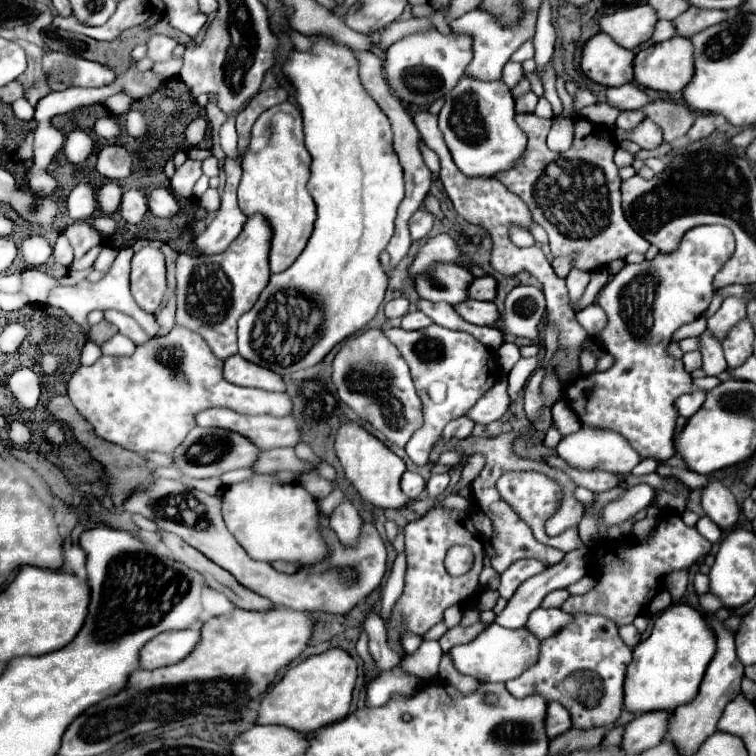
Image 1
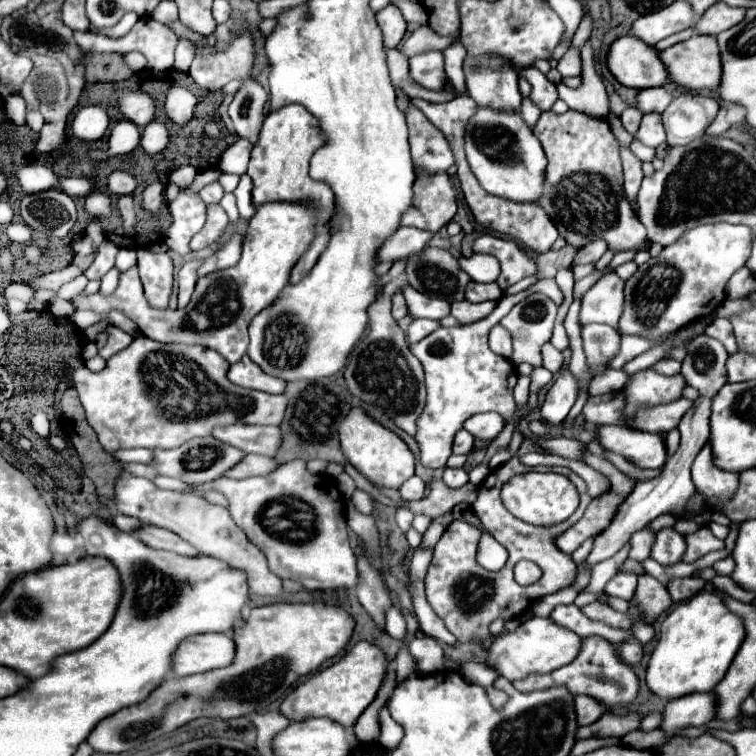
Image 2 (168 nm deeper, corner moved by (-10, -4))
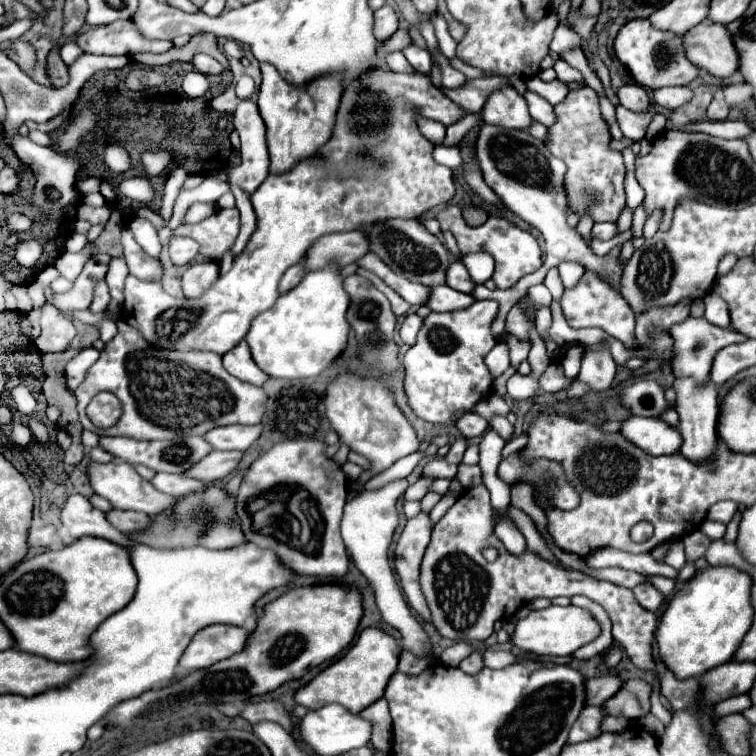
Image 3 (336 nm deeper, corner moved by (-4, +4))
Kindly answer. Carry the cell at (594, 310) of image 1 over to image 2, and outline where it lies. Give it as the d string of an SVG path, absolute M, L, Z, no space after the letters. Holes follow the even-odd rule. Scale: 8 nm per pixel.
M604 323L584 325L582 327L584 353L588 357L588 367L594 373L600 373L608 367L608 361L618 353L620 333Z

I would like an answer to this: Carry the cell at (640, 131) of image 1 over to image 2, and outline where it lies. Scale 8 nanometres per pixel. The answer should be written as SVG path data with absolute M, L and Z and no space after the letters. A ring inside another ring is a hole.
M646 113L642 117L638 133L634 133L634 139L648 145L648 147L660 147L666 141L666 131L662 125L662 119L658 113Z

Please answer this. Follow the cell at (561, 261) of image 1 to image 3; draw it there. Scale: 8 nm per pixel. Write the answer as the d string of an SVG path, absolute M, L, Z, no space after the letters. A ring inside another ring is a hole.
M594 223L594 235L598 235L600 239L612 239L618 233L618 225L616 223Z

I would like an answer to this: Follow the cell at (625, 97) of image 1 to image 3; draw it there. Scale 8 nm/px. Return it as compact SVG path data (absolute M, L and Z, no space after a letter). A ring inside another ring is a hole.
M662 87L654 91L654 103L668 109L678 109L680 105L686 105L692 97L694 91L690 87Z

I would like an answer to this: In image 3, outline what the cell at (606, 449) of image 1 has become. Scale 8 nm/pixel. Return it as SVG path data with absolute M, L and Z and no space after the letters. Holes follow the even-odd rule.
M630 417L622 423L622 435L650 455L672 455L680 451L680 431L660 417Z

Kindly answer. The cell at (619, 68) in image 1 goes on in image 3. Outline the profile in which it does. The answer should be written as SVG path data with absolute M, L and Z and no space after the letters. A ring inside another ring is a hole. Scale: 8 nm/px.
M636 19L626 23L616 41L614 41L614 51L616 57L628 67L636 83L650 87L650 89L660 89L668 85L688 85L698 77L696 65L690 65L684 45L682 45L682 35L668 33L668 31L656 31L648 19Z

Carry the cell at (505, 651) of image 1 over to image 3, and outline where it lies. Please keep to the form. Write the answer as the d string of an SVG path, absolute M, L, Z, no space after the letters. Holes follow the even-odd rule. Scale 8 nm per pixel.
M576 605L568 607L548 607L542 611L532 611L526 619L520 619L516 631L512 635L512 643L524 651L532 651L536 655L572 655L582 645L594 641L600 635L598 621L586 611Z

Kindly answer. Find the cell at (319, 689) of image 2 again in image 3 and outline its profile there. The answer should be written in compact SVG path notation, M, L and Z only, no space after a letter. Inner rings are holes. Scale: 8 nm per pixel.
M368 627L358 635L356 643L350 647L350 651L344 657L340 657L322 673L318 673L306 687L298 689L294 699L296 703L306 705L308 709L320 709L328 703L340 703L352 713L360 713L366 707L370 707L374 701L384 697L386 683L392 677L392 673L396 673L400 653L402 653L402 647L392 635L384 633L378 627Z

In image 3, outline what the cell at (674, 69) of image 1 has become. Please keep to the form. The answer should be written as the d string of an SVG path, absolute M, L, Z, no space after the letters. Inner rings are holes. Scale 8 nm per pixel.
M704 21L684 35L688 59L708 73L726 79L738 71L740 57L732 45L732 35L726 25Z

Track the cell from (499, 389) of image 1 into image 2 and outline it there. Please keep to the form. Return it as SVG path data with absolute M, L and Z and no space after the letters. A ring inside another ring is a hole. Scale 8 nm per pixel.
M478 413L464 423L464 429L468 429L476 439L492 441L504 429L504 421L498 417L498 413Z

